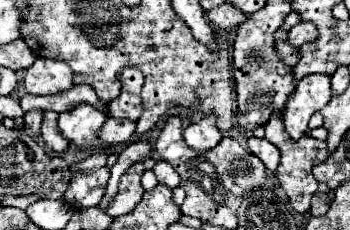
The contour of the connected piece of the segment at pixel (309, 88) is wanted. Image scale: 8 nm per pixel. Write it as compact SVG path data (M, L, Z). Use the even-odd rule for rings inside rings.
M307 75L307 79L301 79L291 93L291 99L287 99L285 109L285 129L291 135L291 139L299 139L303 133L307 133L307 123L315 111L325 107L325 103L331 99L331 77L329 75Z

